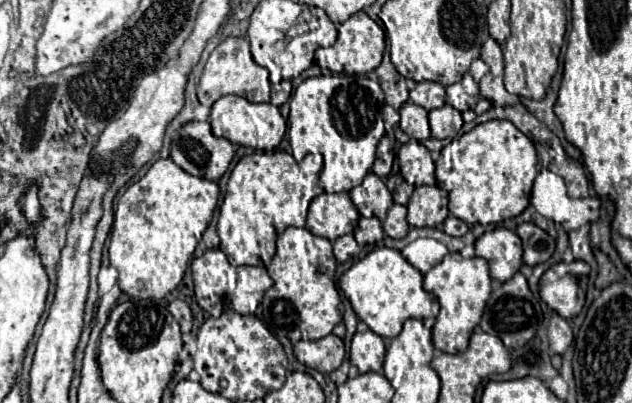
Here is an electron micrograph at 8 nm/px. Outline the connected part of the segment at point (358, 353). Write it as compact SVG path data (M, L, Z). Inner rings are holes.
M372 330L354 334L352 346L350 346L350 364L356 366L360 374L382 372L384 352L386 352L384 340Z

